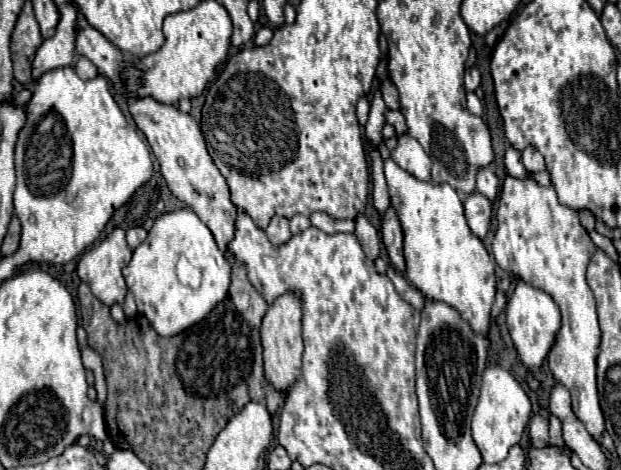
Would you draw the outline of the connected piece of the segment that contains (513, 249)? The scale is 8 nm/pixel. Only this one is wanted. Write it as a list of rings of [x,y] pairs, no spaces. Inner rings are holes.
[[[507,176],[497,208],[499,228],[491,250],[503,270],[519,274],[527,284],[547,292],[561,308],[563,326],[547,356],[549,368],[573,398],[573,412],[585,424],[593,440],[601,442],[605,432],[603,412],[599,406],[595,384],[595,358],[599,348],[599,324],[595,314],[595,298],[585,282],[585,270],[593,256],[593,242],[579,224],[579,212],[559,204],[553,186],[539,186],[531,178],[517,180]],[[543,252],[547,254],[543,264]]]

